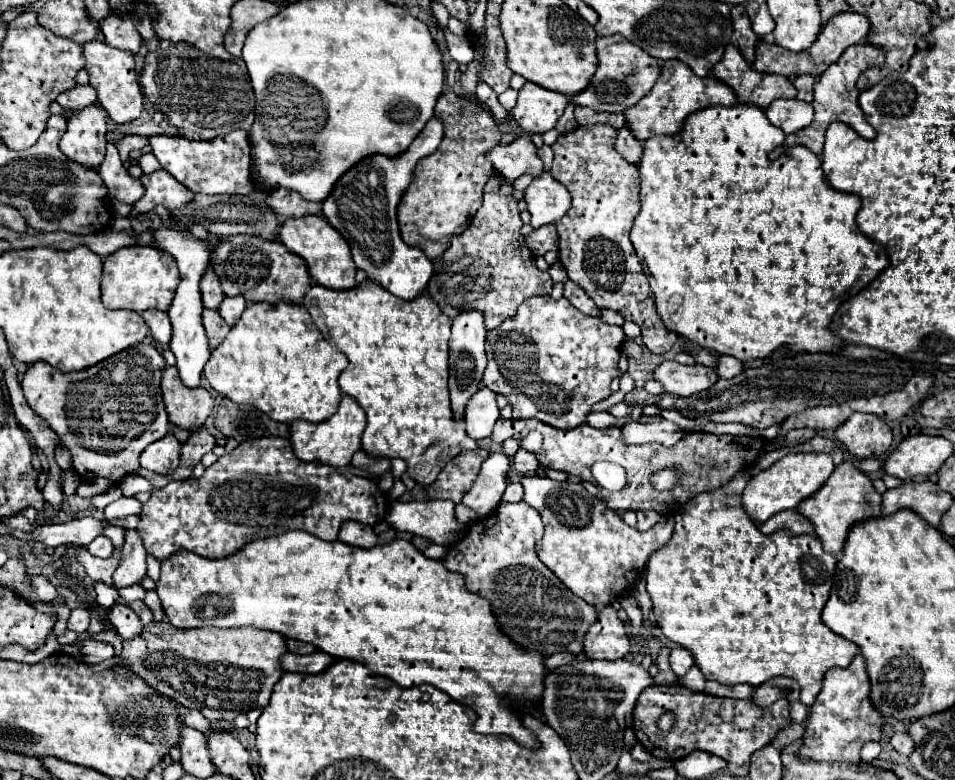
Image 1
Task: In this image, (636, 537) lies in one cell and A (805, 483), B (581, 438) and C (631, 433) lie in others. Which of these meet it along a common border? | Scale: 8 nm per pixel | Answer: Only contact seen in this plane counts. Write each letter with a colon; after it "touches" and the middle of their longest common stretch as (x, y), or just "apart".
A: apart
B: touches (606, 504)
C: apart

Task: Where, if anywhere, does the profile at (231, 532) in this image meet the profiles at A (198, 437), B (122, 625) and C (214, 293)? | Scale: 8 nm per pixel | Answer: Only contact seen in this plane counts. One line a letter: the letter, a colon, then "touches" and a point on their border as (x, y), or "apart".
A: touches (182, 479)
B: apart
C: apart

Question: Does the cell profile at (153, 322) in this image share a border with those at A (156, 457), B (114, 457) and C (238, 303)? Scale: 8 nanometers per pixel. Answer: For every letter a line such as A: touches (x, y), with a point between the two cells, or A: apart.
A: apart
B: touches (155, 344)
C: apart

